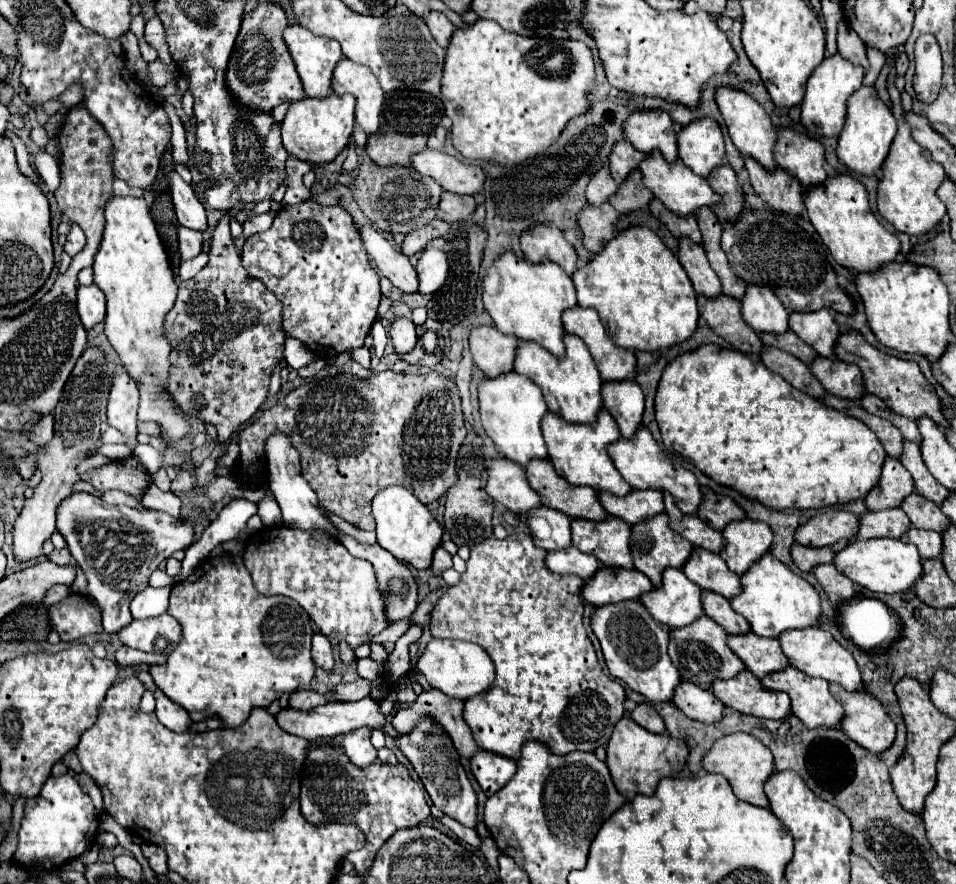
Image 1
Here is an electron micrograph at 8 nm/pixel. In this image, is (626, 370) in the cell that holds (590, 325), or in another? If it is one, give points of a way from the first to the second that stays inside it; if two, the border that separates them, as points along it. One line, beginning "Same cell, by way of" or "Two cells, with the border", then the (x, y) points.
Same cell, by way of (618, 361), (623, 370)

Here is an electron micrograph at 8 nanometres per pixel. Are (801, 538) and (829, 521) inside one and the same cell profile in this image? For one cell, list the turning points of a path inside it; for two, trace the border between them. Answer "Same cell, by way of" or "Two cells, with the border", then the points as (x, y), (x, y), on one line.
Same cell, by way of (816, 529)

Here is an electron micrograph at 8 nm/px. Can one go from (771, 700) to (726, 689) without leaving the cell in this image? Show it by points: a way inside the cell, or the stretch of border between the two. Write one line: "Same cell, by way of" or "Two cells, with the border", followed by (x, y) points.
Same cell, by way of (751, 696)

